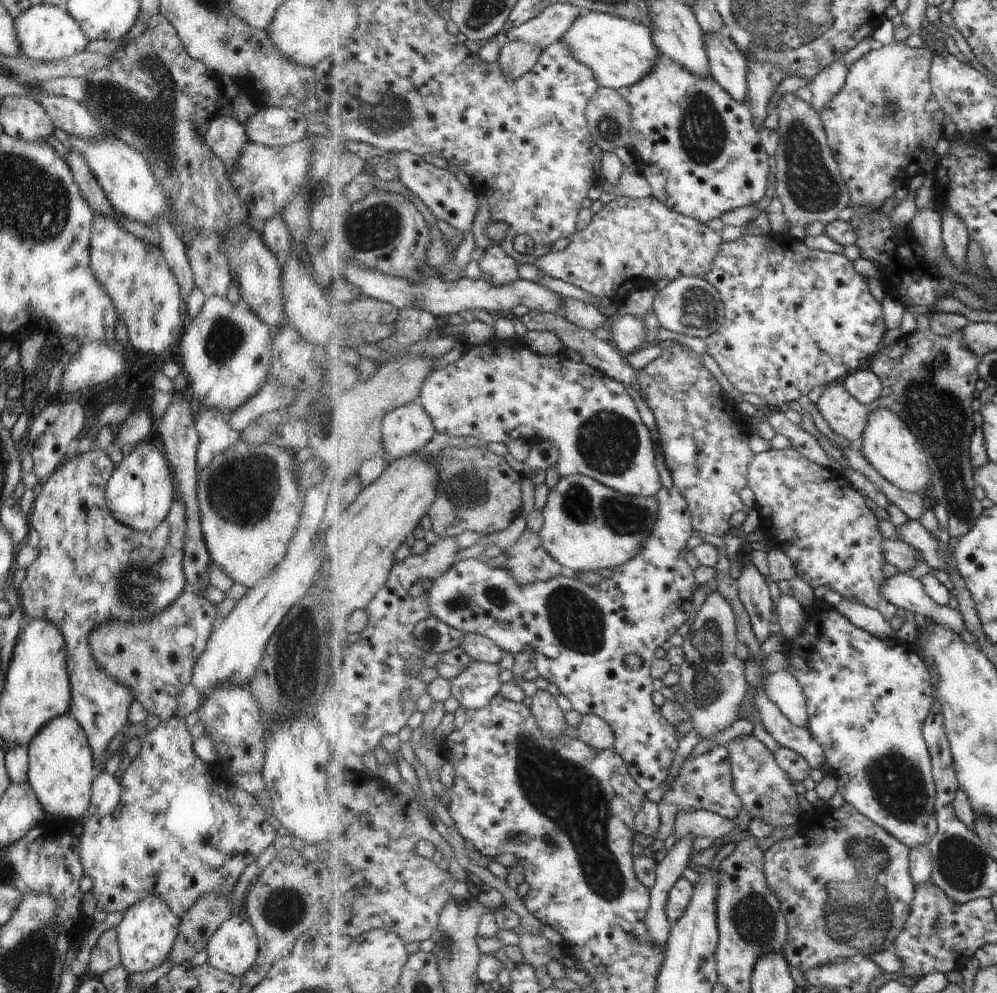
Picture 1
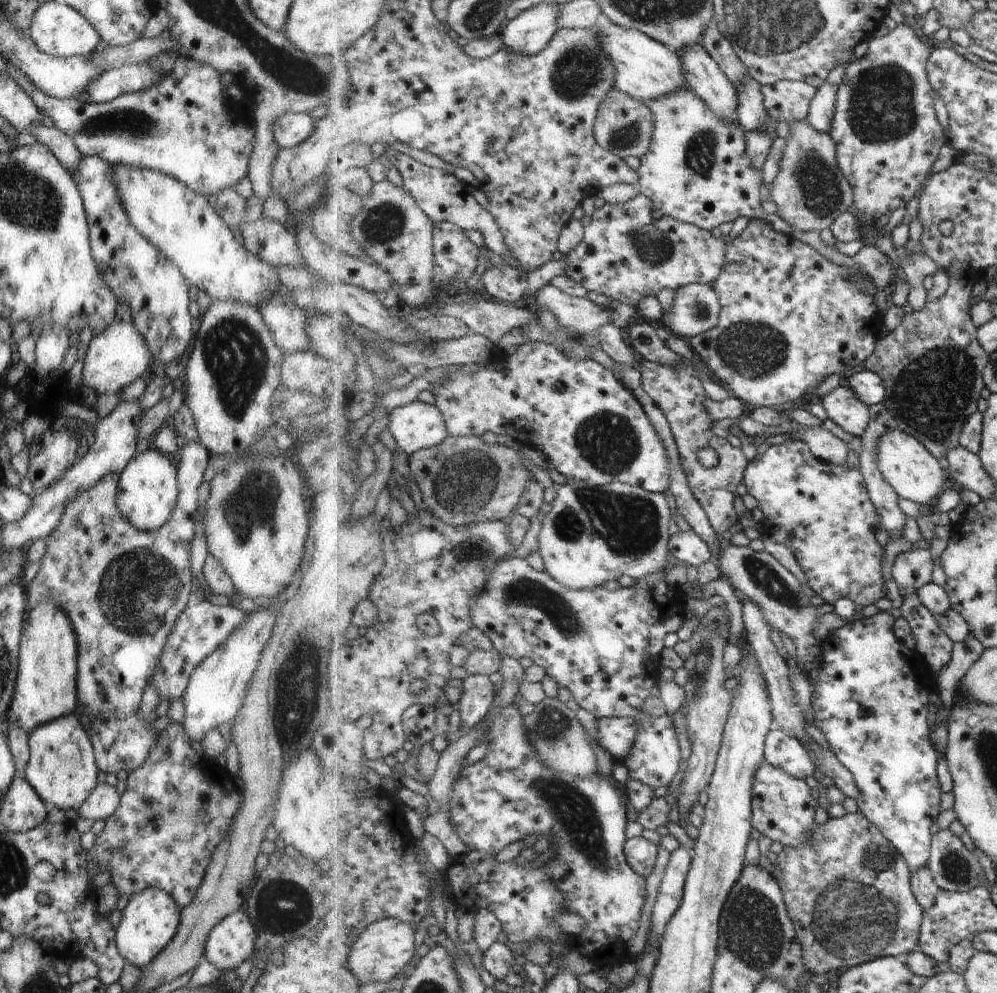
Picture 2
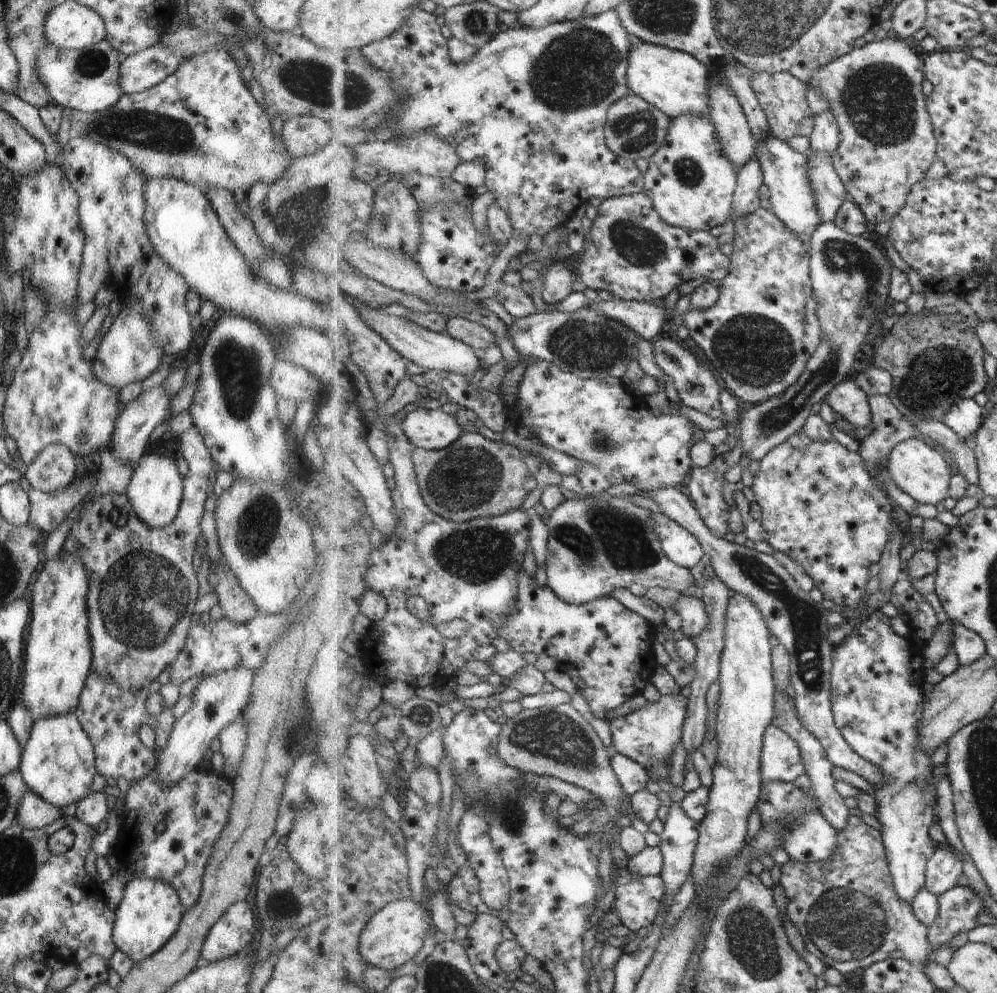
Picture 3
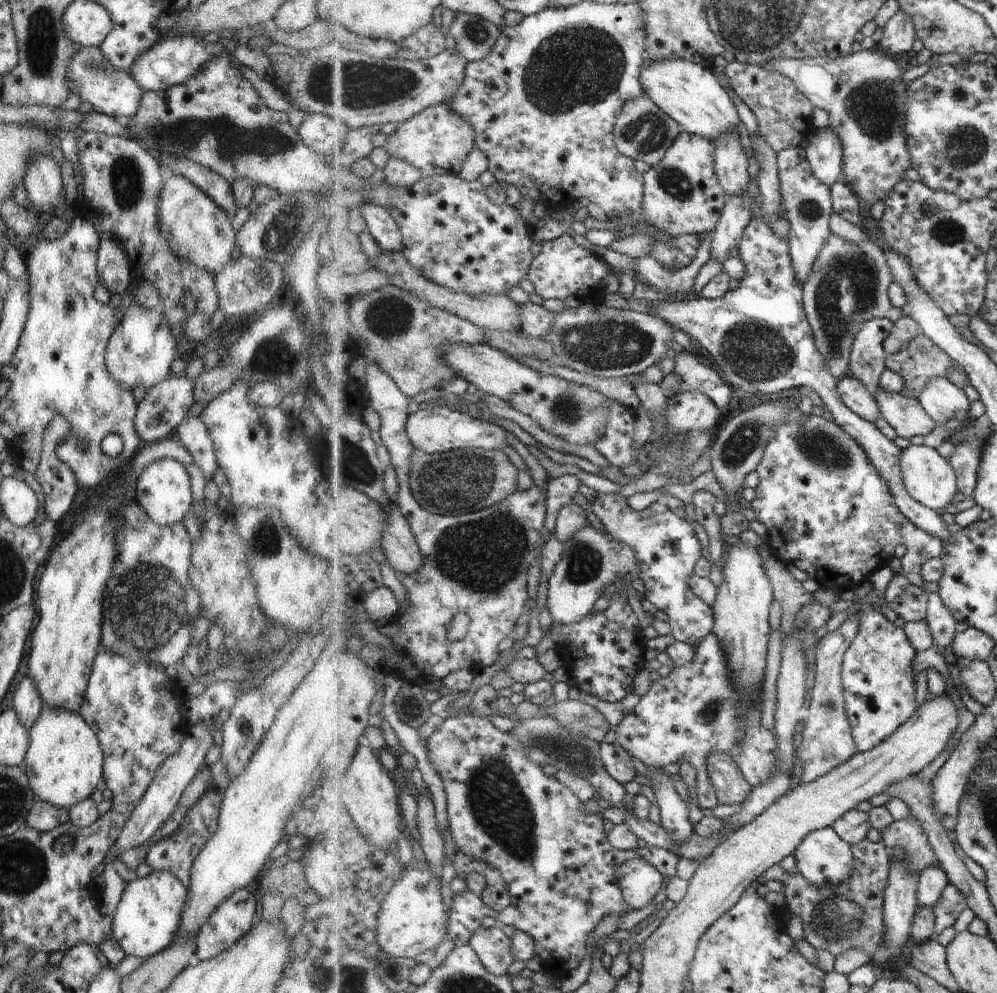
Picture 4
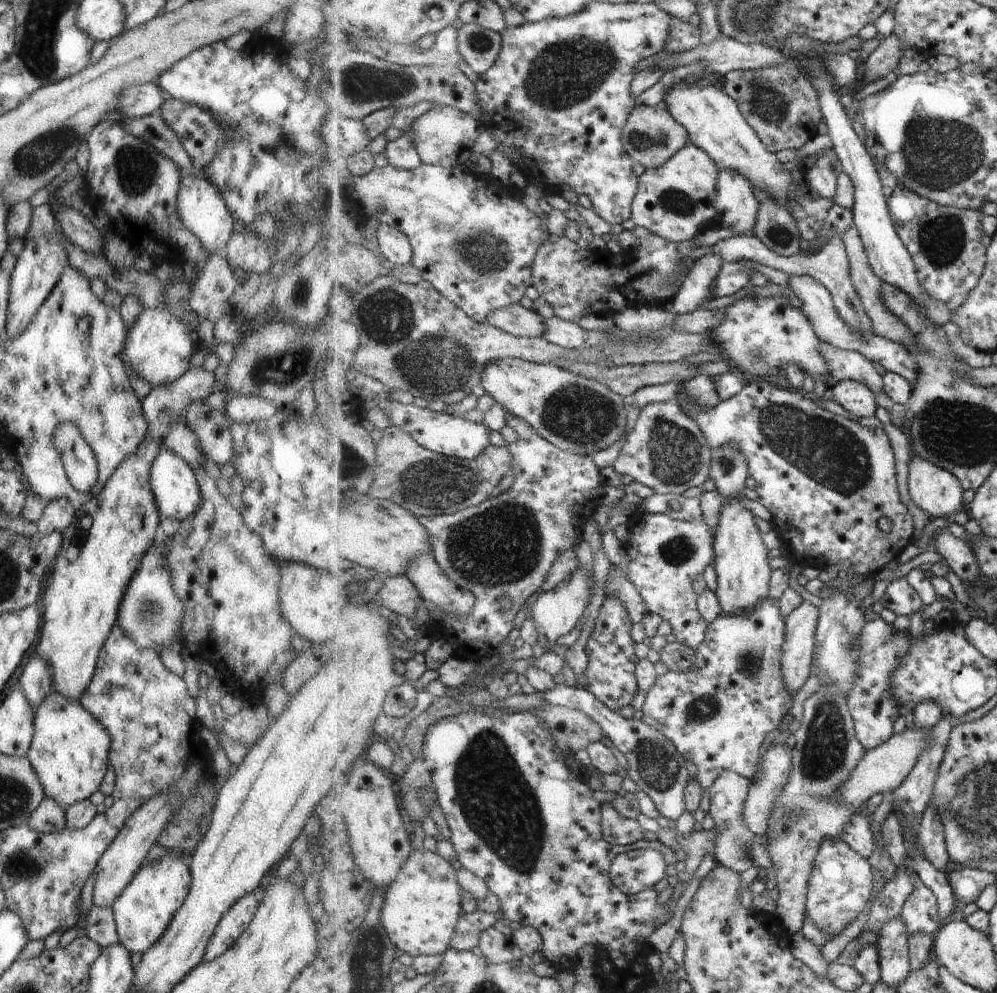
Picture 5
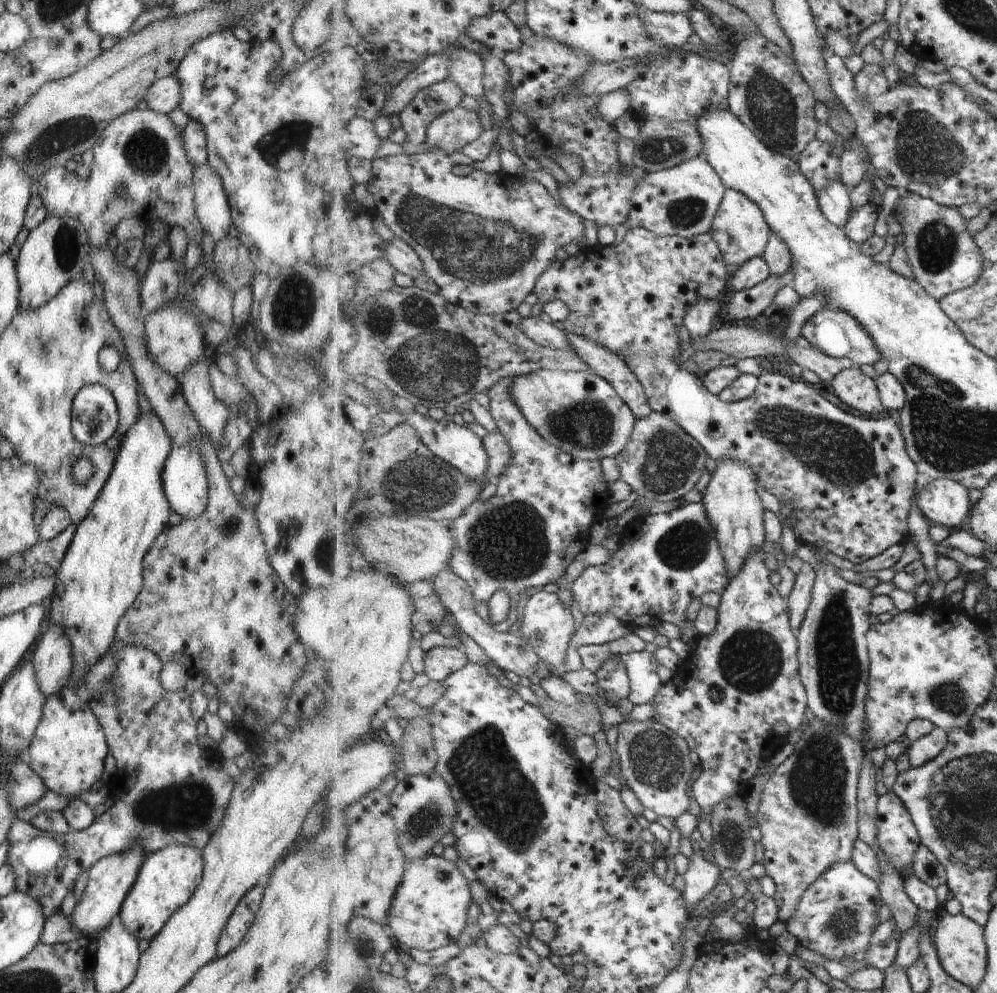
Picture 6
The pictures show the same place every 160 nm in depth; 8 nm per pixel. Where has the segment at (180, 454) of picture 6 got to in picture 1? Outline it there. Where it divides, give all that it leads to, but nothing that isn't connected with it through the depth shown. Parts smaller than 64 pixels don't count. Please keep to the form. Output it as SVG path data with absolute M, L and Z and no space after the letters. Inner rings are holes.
M139 442L122 456L109 476L104 490L104 504L111 516L121 524L136 531L150 531L167 516L173 500L175 482L167 462L159 450L150 443Z

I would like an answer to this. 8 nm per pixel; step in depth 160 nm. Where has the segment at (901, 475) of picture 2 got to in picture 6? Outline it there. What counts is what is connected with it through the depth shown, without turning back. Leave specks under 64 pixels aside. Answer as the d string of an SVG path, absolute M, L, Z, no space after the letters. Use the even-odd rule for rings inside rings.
M941 479L933 484L927 484L919 494L919 508L925 512L928 520L932 524L948 528L963 528L961 524L967 518L969 518L968 521L971 520L971 511L974 509L974 505L969 498L969 489L955 479Z

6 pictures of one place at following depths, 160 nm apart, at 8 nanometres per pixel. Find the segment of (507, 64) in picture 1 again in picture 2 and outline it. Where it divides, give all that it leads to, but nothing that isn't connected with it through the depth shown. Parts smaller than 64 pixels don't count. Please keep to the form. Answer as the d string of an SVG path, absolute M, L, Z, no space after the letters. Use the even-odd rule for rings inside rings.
M542 4L507 21L501 29L504 47L527 59L545 50L560 29L558 16L562 6Z

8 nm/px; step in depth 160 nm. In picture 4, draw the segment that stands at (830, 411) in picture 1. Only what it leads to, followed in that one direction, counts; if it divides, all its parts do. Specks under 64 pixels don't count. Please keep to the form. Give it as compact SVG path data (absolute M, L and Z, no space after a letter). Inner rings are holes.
M842 378L838 382L838 393L841 400L861 418L874 423L882 417L874 394L859 379Z

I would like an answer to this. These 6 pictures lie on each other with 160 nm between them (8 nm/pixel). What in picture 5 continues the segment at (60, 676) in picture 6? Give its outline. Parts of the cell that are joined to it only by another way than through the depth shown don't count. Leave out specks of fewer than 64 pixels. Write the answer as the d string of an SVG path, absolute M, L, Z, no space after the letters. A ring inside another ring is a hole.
M34 655L23 666L17 686L22 690L23 696L32 708L35 709L40 702L43 702L53 688L47 663L42 657Z

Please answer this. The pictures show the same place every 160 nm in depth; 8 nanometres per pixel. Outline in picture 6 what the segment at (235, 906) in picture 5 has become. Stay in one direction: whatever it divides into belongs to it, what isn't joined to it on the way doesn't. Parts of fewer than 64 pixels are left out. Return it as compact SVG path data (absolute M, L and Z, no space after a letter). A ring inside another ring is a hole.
M262 876L259 882L255 886L252 886L235 905L231 916L227 919L217 939L215 951L217 957L231 952L243 940L243 935L247 932L247 927L251 926L251 922L253 922L253 918L257 914L267 881L267 876Z

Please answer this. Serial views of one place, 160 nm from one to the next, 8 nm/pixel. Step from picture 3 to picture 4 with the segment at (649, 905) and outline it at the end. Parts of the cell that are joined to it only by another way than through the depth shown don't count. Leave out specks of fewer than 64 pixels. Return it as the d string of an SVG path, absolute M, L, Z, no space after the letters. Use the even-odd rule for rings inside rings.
M631 859L623 863L620 867L619 886L622 887L622 895L626 903L630 905L630 909L626 912L633 912L633 910L643 910L645 906L649 906L653 902L653 898L659 894L659 890L663 888L665 878L659 870L657 870L650 862L645 859Z

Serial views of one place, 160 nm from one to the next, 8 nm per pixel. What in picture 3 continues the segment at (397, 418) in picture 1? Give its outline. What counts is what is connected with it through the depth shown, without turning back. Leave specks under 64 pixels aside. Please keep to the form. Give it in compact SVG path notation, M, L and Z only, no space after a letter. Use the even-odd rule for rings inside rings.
M411 407L399 424L409 442L427 451L444 450L465 434L456 416L440 409Z

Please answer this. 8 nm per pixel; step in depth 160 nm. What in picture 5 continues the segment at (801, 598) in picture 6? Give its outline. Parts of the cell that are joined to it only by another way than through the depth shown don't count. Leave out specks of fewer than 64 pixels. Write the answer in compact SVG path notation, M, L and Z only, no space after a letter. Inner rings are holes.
M803 602L786 619L786 644L782 648L782 671L790 696L795 696L809 680L816 647L820 610Z

